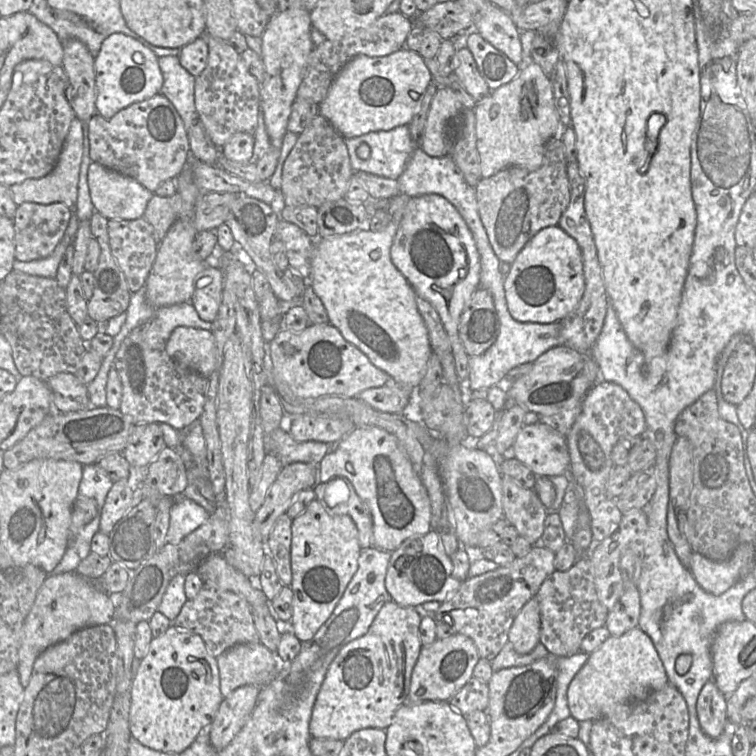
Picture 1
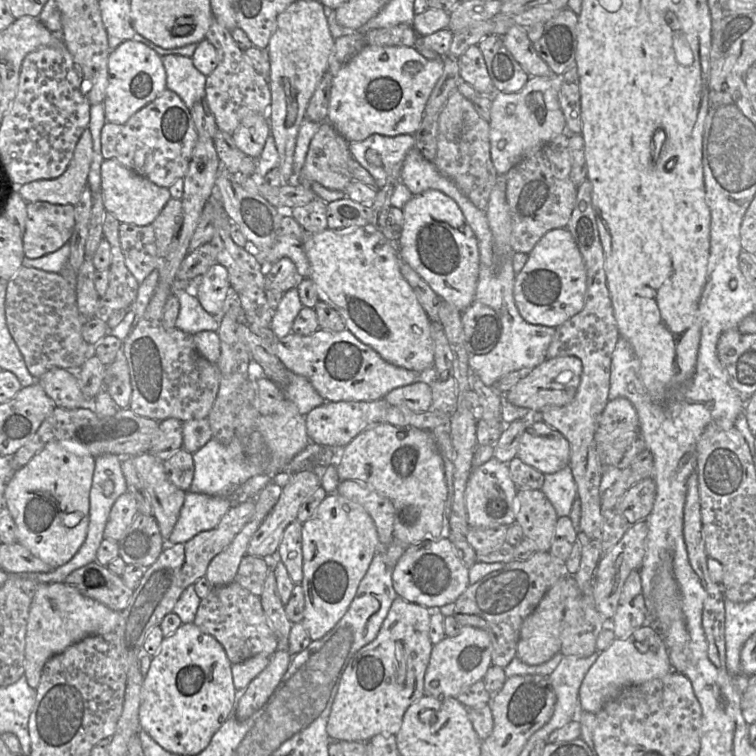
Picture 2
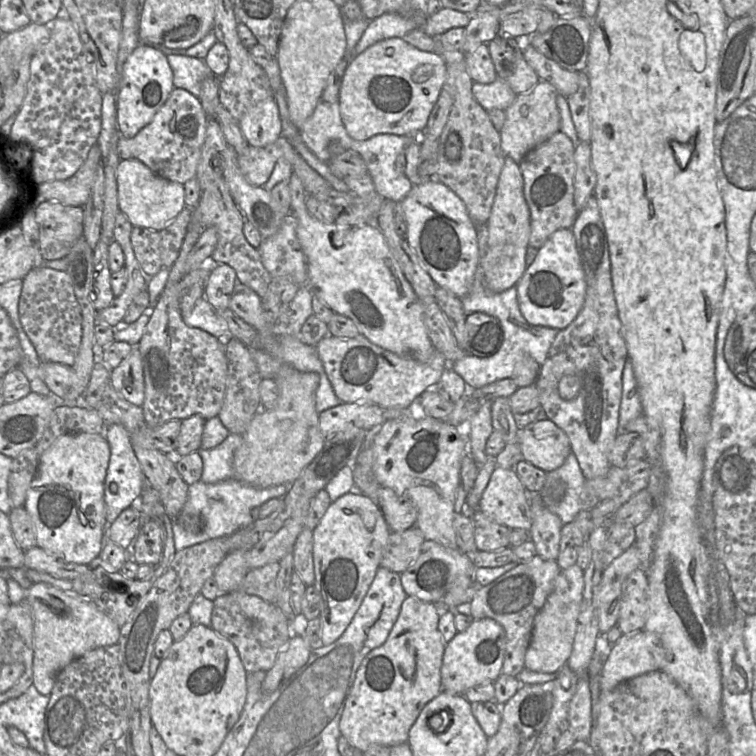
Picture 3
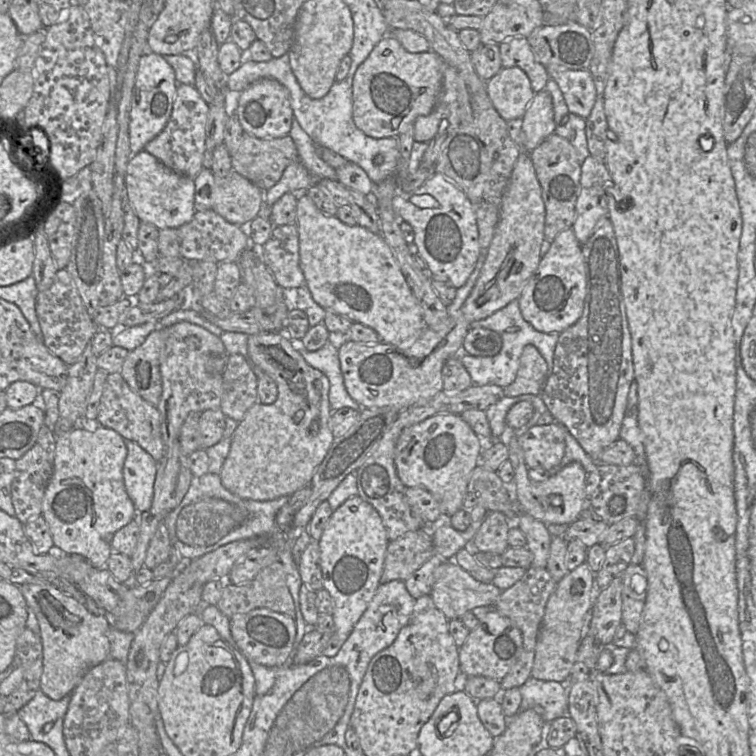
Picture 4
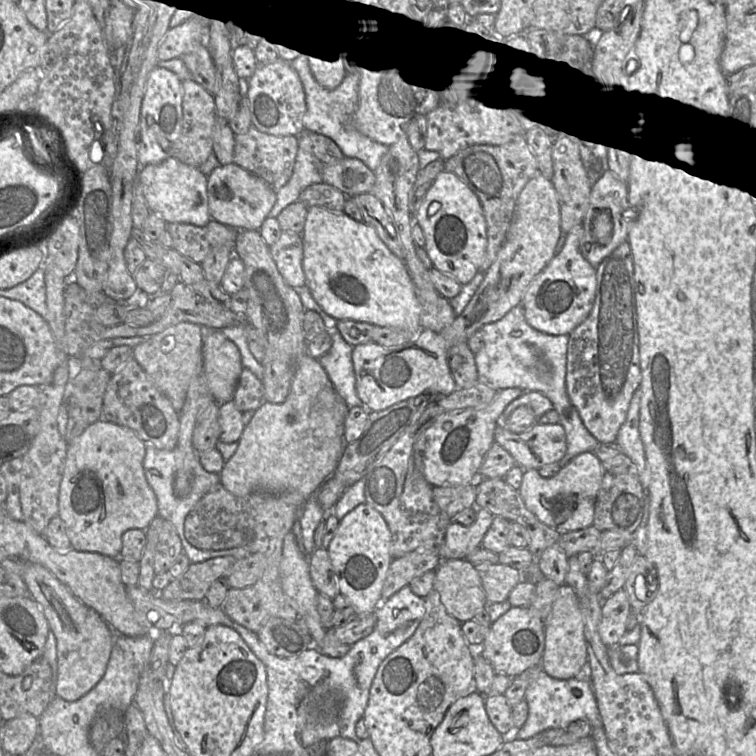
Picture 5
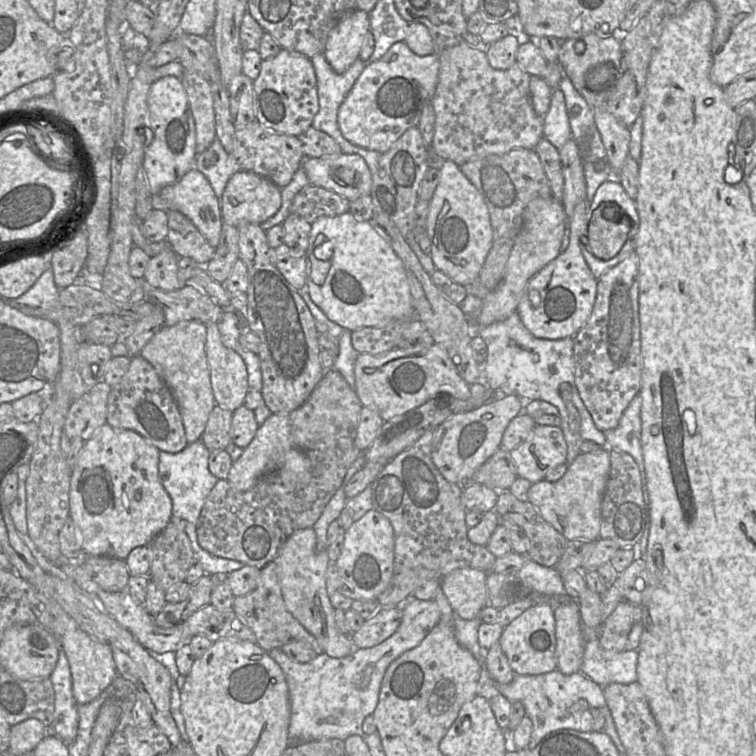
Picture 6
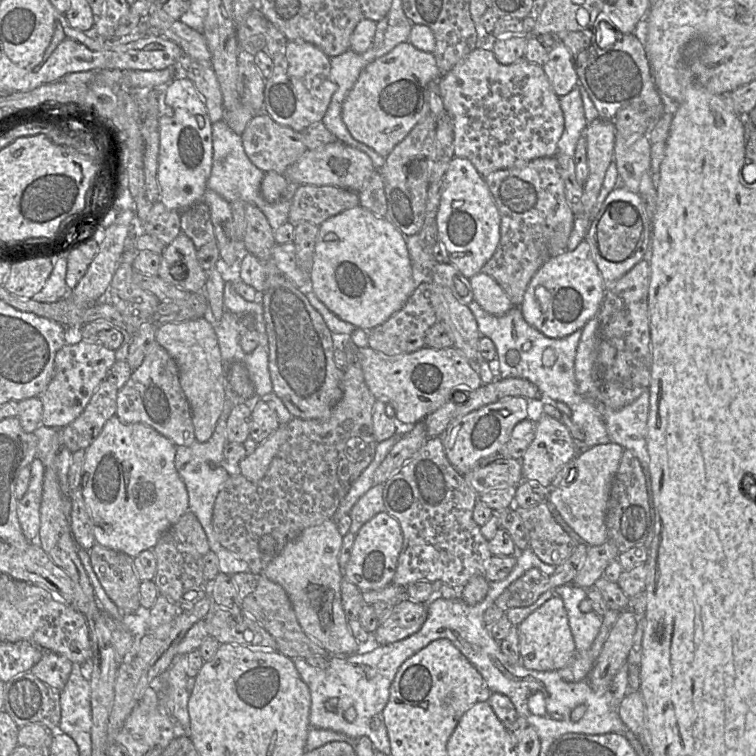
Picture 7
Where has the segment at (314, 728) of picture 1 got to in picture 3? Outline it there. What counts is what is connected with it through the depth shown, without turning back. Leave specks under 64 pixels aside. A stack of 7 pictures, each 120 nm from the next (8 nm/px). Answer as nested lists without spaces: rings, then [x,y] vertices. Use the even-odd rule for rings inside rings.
[[[407,596],[385,643],[363,659],[339,721],[340,734],[357,753],[373,745],[392,748],[407,743],[409,731],[424,706],[442,692],[441,666],[446,642],[438,630],[441,614],[438,605]]]

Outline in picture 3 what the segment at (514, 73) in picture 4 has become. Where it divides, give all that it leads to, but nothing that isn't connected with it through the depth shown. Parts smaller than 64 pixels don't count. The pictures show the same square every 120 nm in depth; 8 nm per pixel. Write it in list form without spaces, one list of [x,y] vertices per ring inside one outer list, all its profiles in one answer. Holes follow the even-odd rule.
[[[499,77],[490,84],[474,82],[472,93],[477,102],[486,111],[492,109],[506,110],[517,97],[517,94],[511,89],[509,84]]]

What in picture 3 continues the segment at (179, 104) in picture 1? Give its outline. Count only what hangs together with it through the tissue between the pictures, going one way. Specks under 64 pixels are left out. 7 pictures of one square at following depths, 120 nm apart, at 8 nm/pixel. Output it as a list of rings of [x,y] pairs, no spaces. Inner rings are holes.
[[[166,55],[167,62],[173,74],[174,88],[181,88],[199,97],[203,80],[214,76],[204,60],[184,56]]]

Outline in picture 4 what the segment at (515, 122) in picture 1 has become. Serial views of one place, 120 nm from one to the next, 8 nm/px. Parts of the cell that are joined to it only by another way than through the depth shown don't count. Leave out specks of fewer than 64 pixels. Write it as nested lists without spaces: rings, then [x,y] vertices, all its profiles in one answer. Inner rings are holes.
[[[542,90],[535,93],[521,121],[524,134],[523,150],[528,153],[555,133],[554,109],[548,91]]]

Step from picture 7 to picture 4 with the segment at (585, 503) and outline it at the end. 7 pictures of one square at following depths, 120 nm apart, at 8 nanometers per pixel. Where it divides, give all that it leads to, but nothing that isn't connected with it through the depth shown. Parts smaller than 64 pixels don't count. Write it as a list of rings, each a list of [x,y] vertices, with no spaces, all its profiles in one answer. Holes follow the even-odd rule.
[[[506,425],[499,441],[508,449],[509,461],[514,470],[516,502],[523,512],[544,524],[570,525],[580,517],[585,499],[587,478],[587,473],[580,463],[573,462],[546,481],[535,482],[528,477],[529,467],[525,463],[524,454],[519,443],[519,432]]]

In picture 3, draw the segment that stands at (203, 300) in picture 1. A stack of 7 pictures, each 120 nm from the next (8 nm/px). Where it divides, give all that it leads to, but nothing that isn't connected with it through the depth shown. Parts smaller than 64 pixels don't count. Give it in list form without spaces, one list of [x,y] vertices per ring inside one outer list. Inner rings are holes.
[[[217,264],[209,272],[205,282],[204,298],[217,310],[229,307],[229,301],[237,283],[235,270],[226,264]]]

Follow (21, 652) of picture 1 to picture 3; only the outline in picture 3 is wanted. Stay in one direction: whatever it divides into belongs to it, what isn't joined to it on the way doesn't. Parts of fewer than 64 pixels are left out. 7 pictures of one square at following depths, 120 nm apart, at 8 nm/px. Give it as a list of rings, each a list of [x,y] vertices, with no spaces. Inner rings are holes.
[[[33,583],[26,590],[33,613],[33,686],[44,696],[49,696],[57,674],[73,660],[93,649],[116,644],[120,628],[87,597],[77,598],[46,583]]]

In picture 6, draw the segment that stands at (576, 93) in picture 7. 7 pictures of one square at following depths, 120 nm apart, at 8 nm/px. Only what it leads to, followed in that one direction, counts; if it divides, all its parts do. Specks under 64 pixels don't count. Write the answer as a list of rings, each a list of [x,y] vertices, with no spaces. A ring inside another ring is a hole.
[[[559,88],[552,91],[550,109],[543,122],[544,137],[558,149],[572,138],[564,94]]]

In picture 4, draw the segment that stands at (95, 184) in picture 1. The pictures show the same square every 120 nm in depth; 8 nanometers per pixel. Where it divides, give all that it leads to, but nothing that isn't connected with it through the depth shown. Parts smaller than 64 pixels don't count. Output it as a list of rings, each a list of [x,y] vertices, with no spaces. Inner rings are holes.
[[[142,150],[132,155],[125,171],[126,200],[141,223],[148,223],[158,230],[179,228],[195,214],[193,179],[166,168],[154,156]]]

